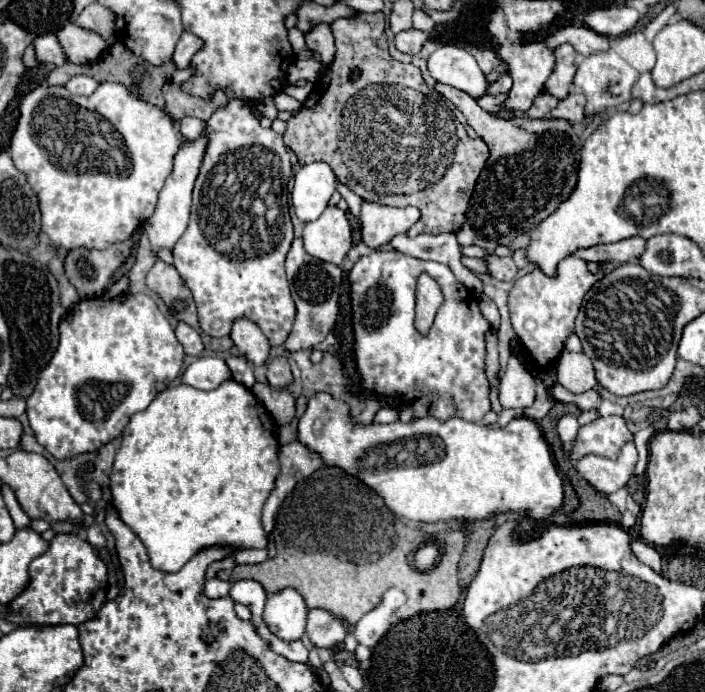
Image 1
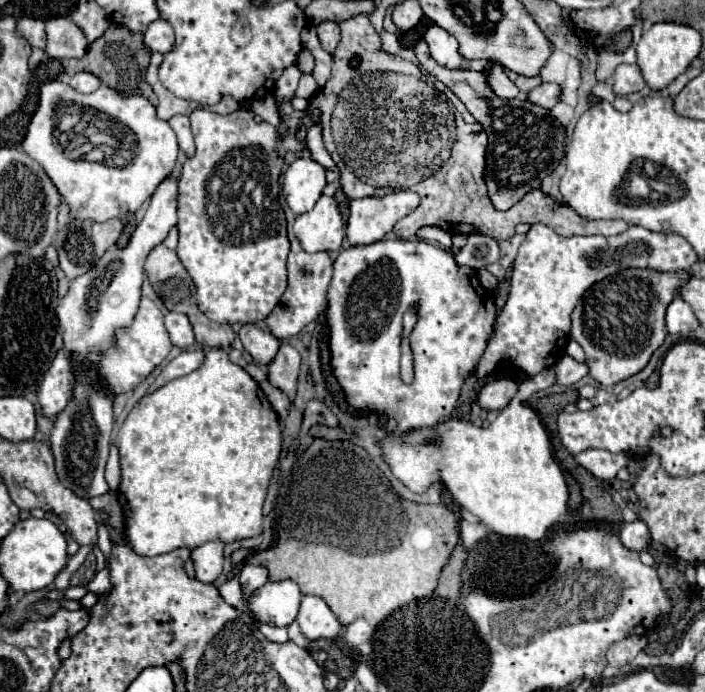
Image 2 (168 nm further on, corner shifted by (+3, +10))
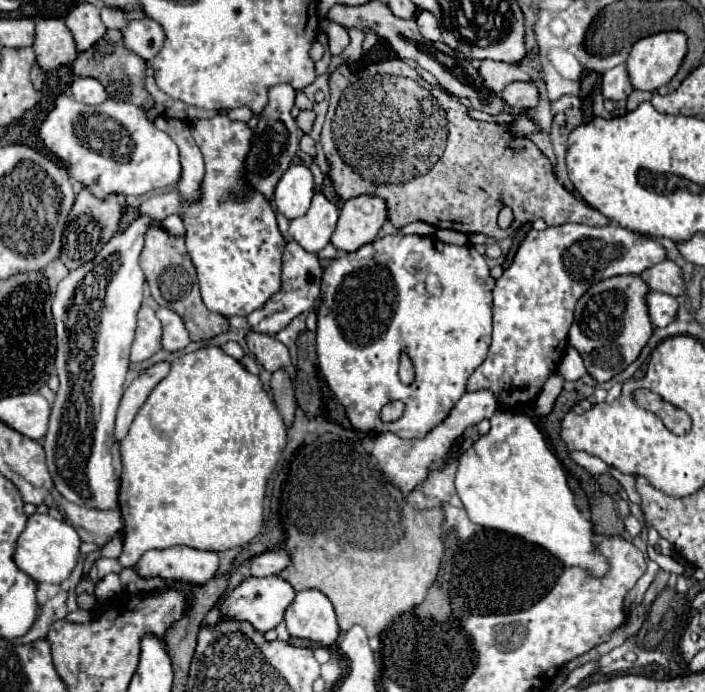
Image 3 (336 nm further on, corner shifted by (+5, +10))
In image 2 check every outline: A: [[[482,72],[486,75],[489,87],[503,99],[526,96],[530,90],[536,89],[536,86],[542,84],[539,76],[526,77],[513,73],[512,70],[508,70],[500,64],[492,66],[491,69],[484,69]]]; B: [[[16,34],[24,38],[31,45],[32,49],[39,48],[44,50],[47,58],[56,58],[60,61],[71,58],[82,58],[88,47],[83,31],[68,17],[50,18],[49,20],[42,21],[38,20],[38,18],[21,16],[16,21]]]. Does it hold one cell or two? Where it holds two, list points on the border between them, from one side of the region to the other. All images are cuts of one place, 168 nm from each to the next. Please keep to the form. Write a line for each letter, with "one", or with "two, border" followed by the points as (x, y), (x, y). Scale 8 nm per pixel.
A: two, border (503, 67), (503, 72), (523, 95)
B: two, border (44, 21), (44, 32), (46, 35), (44, 49)

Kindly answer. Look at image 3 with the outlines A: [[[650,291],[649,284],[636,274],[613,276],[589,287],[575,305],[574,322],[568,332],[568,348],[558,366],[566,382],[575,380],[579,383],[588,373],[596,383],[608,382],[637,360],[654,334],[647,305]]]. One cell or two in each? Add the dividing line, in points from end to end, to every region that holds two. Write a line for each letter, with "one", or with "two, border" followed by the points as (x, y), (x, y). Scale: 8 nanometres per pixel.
A: two, border (568, 346), (570, 345), (578, 353), (588, 372)

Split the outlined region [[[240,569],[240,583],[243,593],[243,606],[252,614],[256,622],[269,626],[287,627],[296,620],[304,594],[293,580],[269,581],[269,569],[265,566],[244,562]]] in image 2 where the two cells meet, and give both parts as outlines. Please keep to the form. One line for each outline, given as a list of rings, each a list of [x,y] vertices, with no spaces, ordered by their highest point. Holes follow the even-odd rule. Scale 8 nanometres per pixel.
[[[244,562],[240,569],[240,583],[243,593],[243,606],[246,606],[252,592],[269,581],[269,569],[265,566]]]
[[[293,580],[267,581],[251,593],[244,608],[256,622],[287,627],[296,620],[303,595]]]

